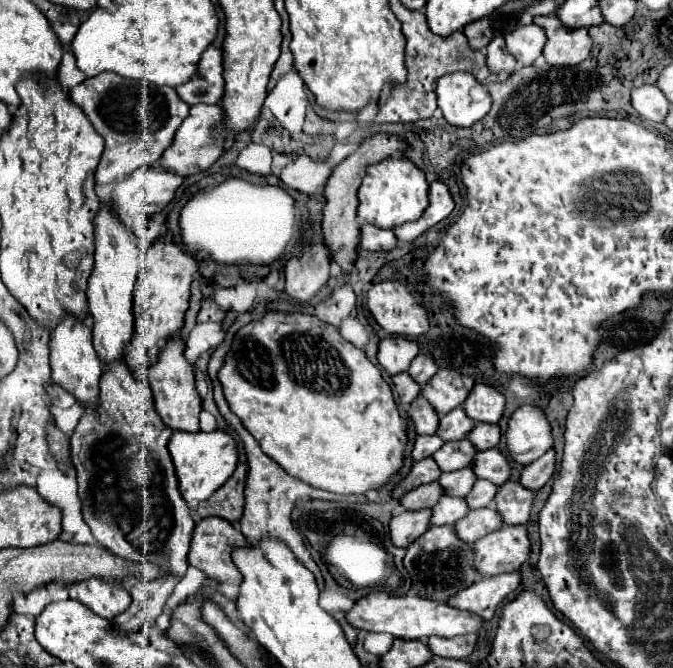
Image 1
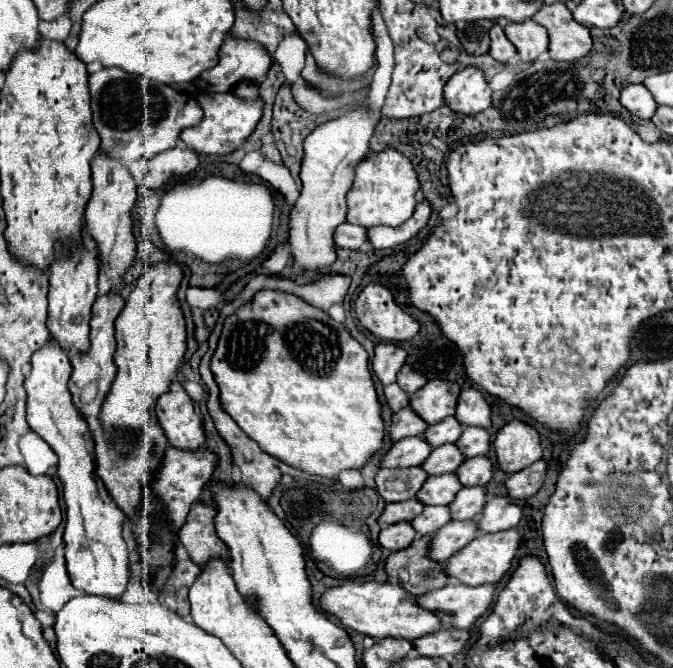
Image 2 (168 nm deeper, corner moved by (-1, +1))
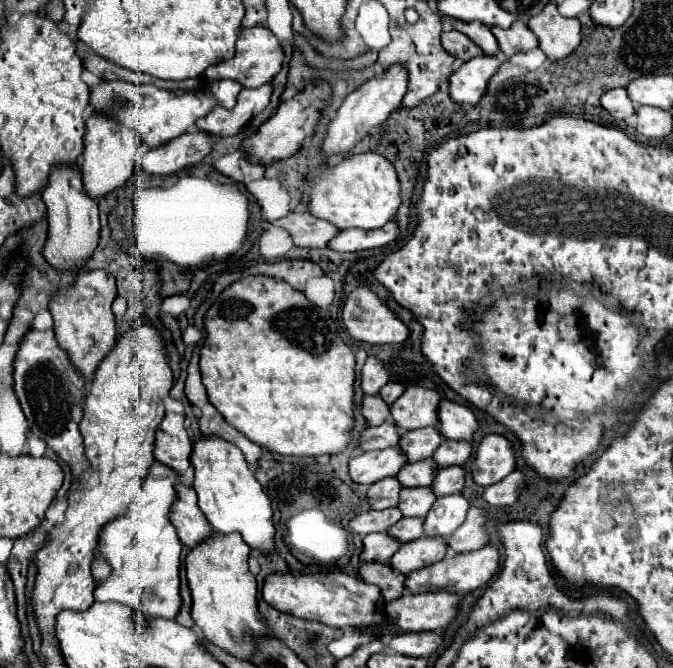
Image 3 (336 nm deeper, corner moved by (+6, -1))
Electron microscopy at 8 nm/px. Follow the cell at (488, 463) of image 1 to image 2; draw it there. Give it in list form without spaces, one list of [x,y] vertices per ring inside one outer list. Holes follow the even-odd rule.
[[[472,457],[466,459],[460,469],[456,471],[458,481],[464,487],[472,487],[472,485],[486,485],[492,479],[492,461],[488,457]]]

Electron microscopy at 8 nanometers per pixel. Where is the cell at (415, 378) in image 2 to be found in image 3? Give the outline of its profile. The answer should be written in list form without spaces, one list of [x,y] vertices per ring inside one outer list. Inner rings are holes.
[[[391,381],[391,383],[387,383],[381,391],[379,391],[379,395],[387,401],[387,403],[395,403],[399,397],[401,397],[401,393],[405,391],[405,387],[401,385],[401,383],[395,383],[395,381]]]

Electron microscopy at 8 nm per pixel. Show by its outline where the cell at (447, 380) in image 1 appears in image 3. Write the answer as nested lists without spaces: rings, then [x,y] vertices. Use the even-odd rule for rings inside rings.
[[[411,385],[405,389],[405,395],[391,405],[391,417],[397,427],[411,431],[417,427],[437,427],[437,407],[441,395],[435,389],[421,385]]]

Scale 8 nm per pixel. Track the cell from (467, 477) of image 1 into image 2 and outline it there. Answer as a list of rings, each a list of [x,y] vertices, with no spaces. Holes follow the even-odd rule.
[[[454,473],[438,475],[438,477],[428,477],[422,489],[416,493],[416,497],[424,501],[424,505],[450,505],[460,489],[462,485]]]

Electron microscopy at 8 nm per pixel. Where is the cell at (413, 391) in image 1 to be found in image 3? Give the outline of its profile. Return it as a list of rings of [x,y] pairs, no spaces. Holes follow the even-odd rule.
[[[369,395],[363,399],[361,413],[369,425],[381,425],[389,419],[389,413],[391,413],[389,409],[391,409],[391,405],[385,403],[381,395]]]

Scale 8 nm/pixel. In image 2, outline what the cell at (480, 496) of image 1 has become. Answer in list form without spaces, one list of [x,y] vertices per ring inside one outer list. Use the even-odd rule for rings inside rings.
[[[462,487],[460,493],[456,493],[452,505],[452,519],[454,521],[470,521],[476,515],[482,513],[486,503],[486,493],[484,487]]]

